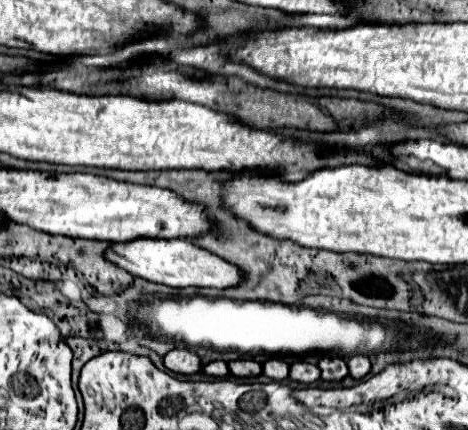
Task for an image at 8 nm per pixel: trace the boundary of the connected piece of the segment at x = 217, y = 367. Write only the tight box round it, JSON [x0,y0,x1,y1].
[203,360,229,378]

